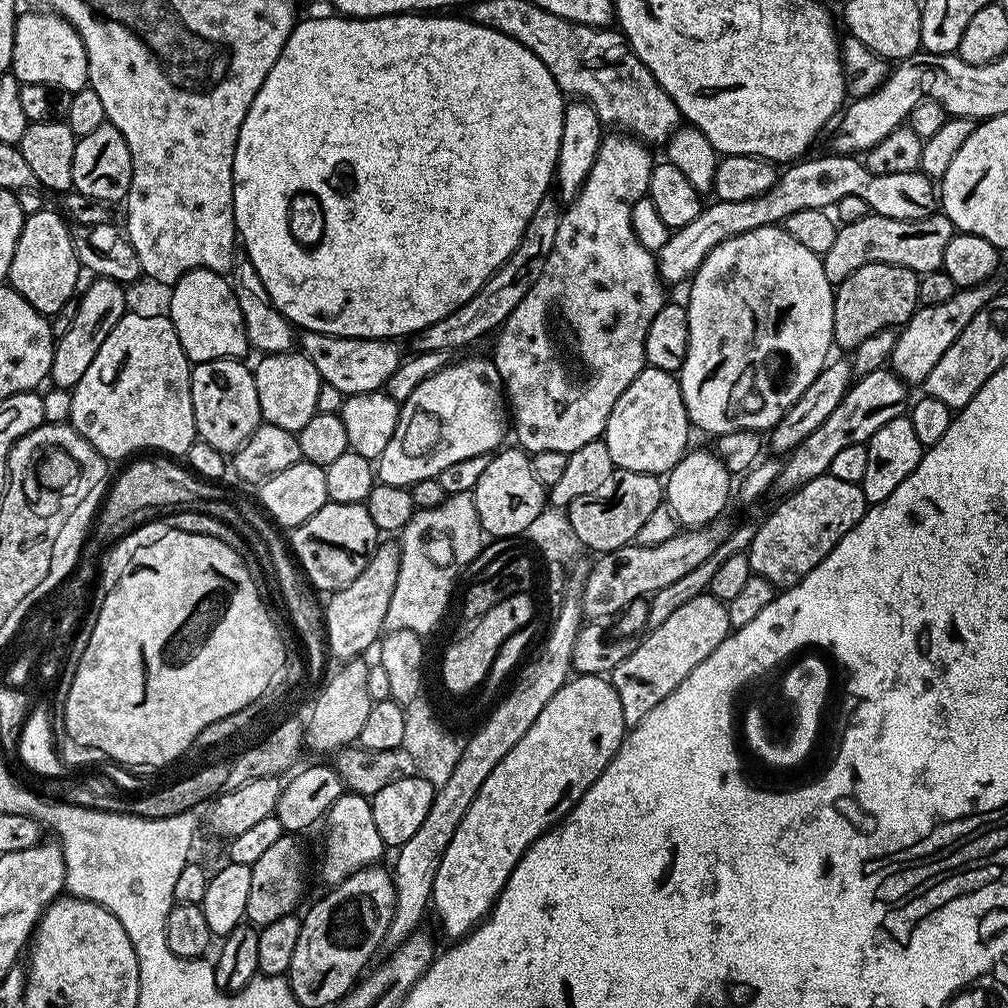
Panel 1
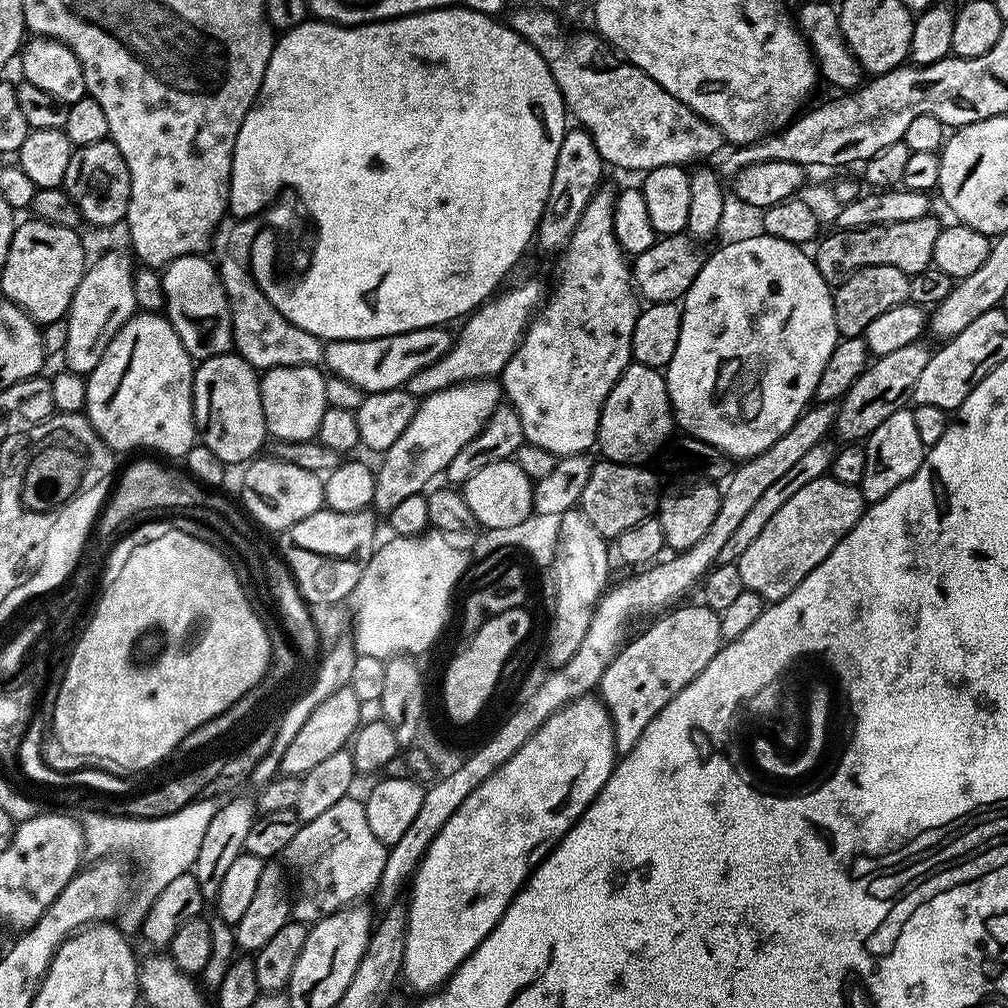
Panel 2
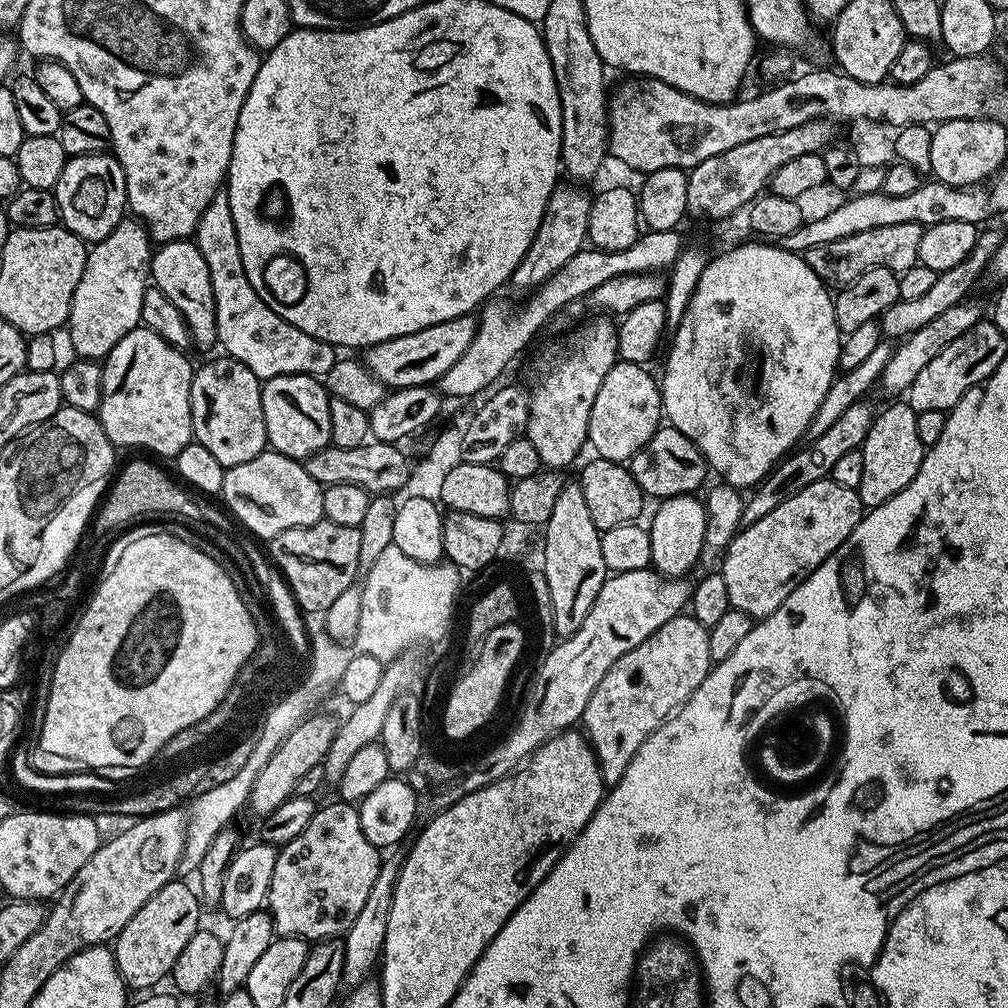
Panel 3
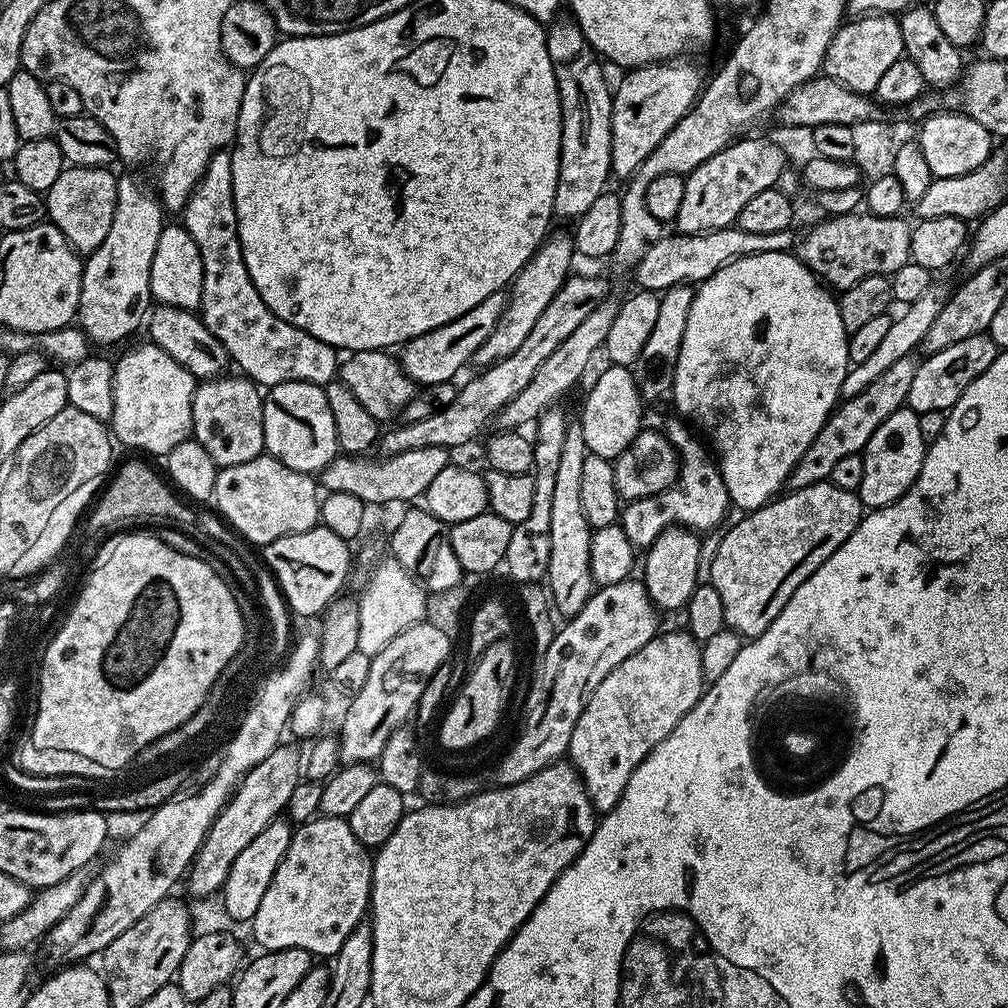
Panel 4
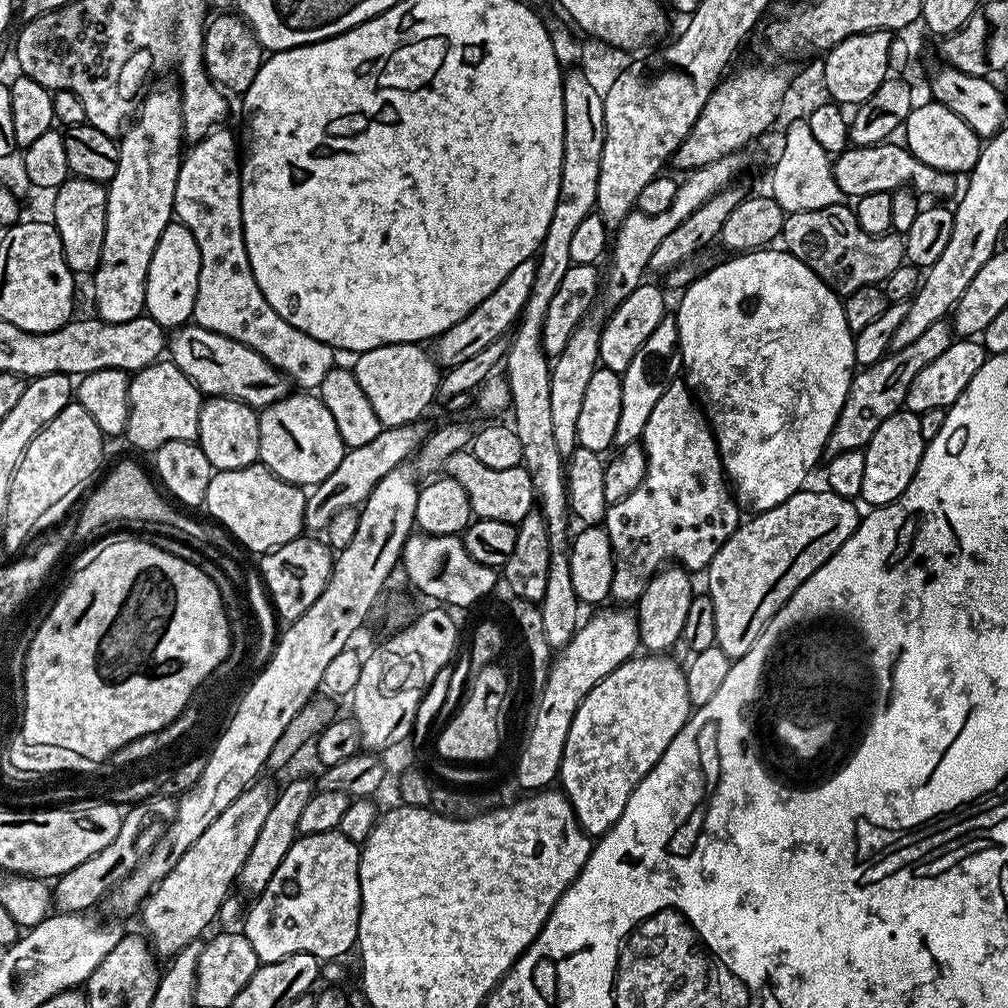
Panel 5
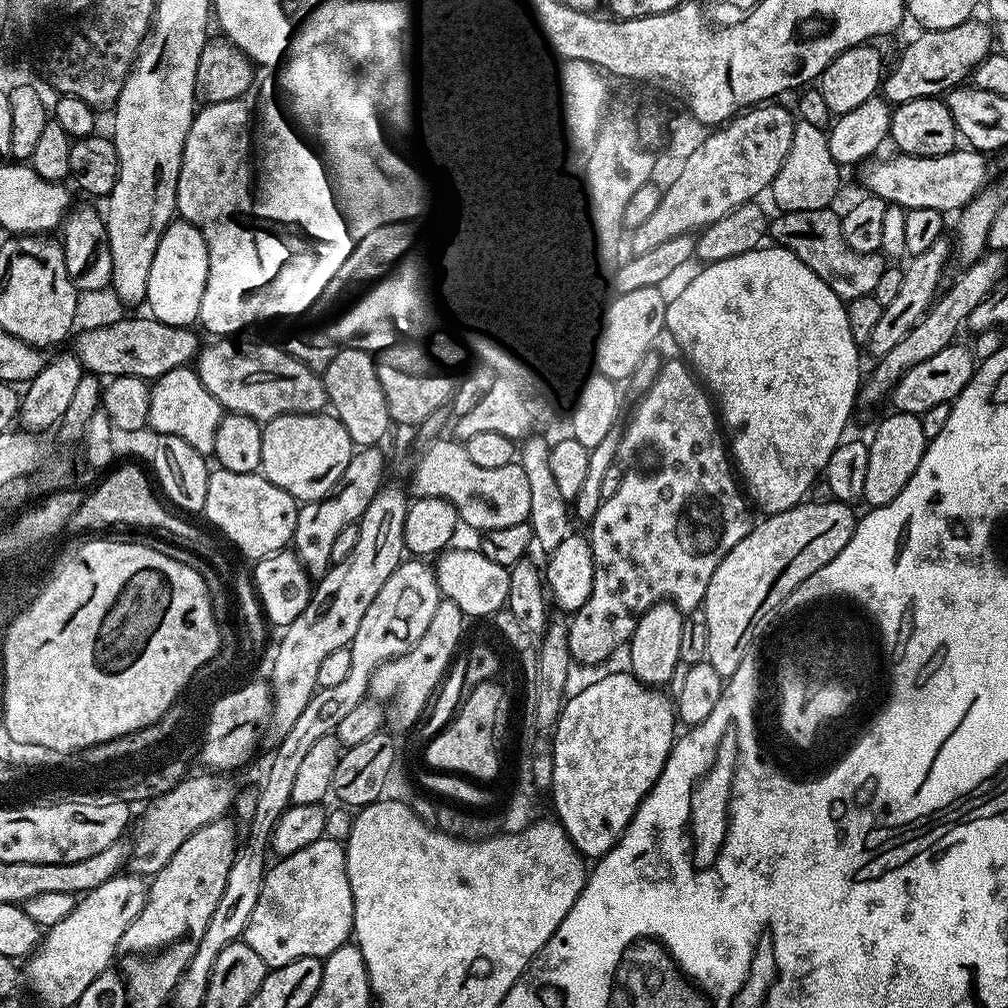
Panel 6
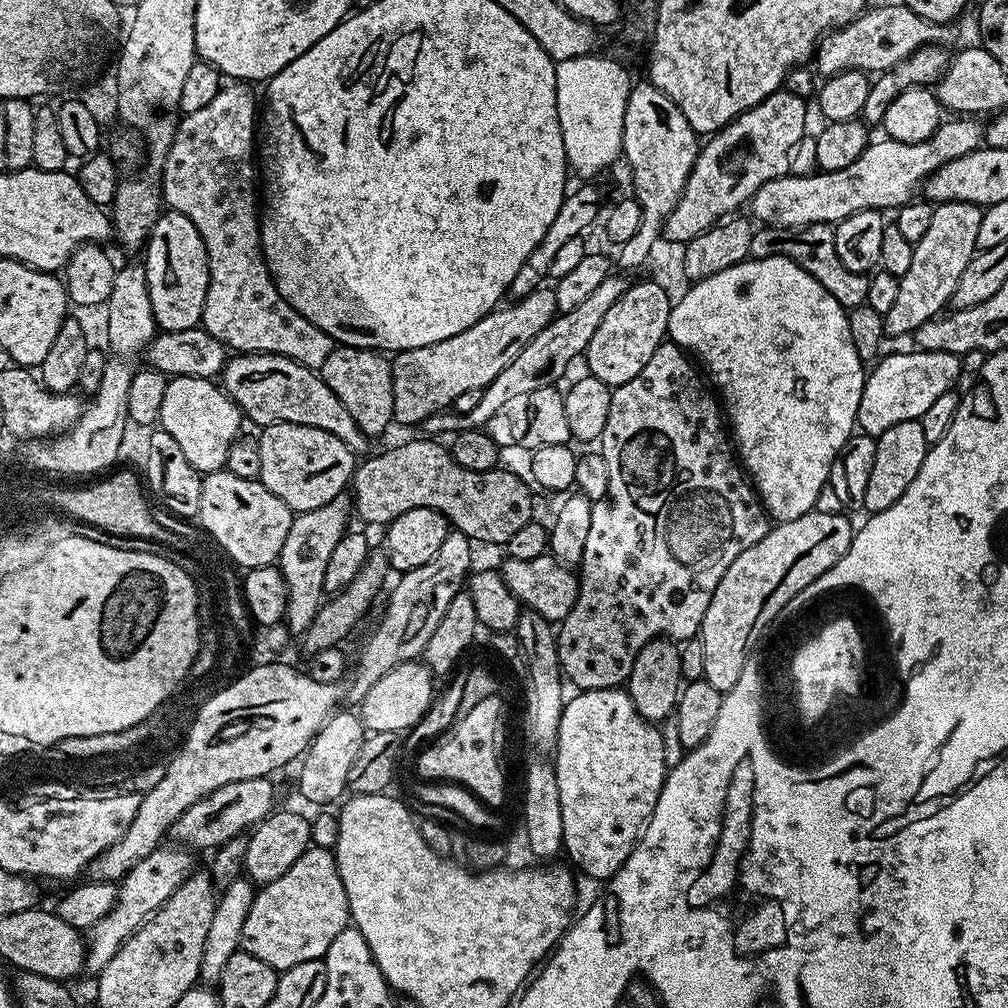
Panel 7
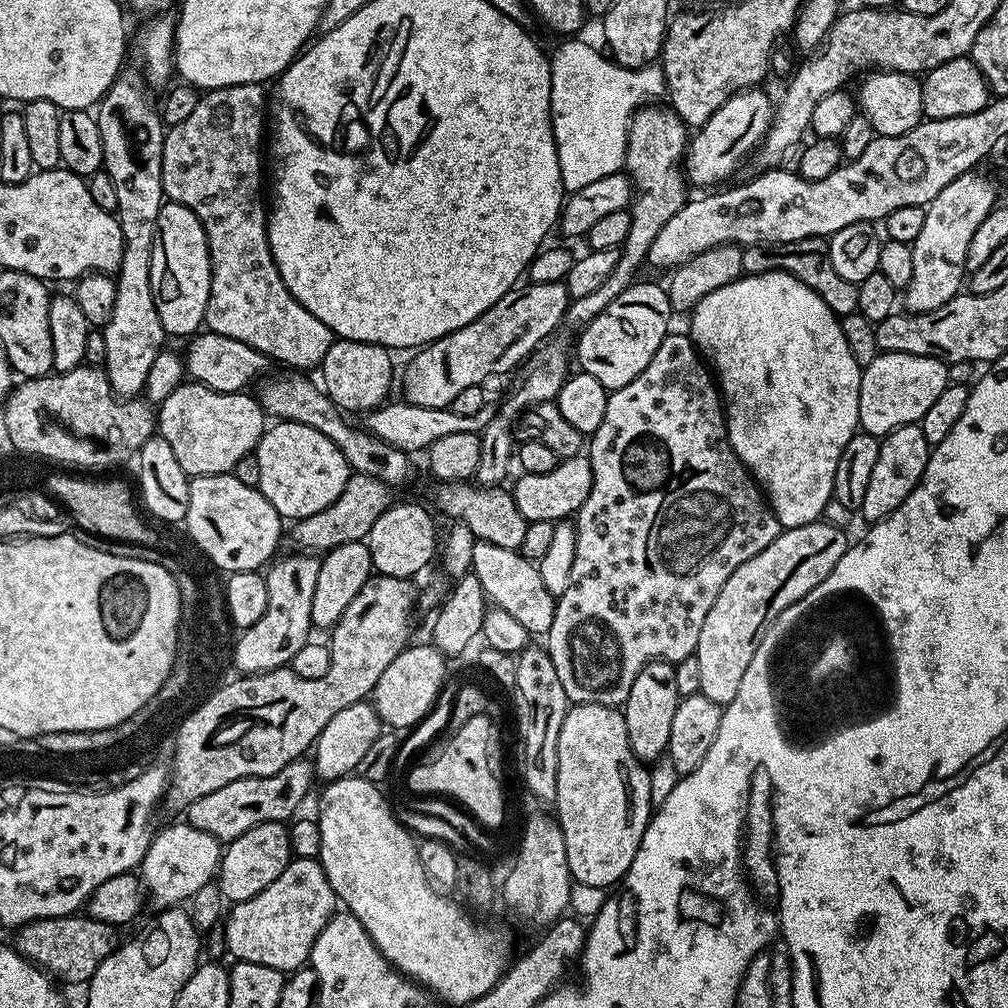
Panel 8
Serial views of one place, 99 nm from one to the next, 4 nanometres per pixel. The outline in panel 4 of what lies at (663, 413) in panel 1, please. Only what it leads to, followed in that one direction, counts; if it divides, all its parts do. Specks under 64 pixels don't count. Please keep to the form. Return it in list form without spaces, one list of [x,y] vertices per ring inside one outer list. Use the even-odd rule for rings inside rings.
[[[609,363],[607,367],[593,382],[592,389],[584,400],[584,409],[578,416],[578,423],[582,426],[582,438],[586,438],[589,453],[615,461],[622,450],[626,450],[626,446],[630,446],[630,442],[634,442],[636,435],[642,431],[646,404],[640,398],[631,367],[614,363]]]

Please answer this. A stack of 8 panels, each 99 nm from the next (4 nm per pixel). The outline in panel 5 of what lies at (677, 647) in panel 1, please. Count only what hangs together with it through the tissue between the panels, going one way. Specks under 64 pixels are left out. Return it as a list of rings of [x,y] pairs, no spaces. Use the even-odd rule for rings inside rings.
[[[637,654],[631,660],[618,666],[578,706],[574,722],[570,722],[570,734],[566,734],[566,750],[562,750],[562,762],[558,777],[559,787],[574,806],[574,814],[580,823],[580,829],[593,838],[599,838],[609,832],[622,818],[634,786],[650,774],[650,770],[662,758],[666,746],[674,742],[674,734],[682,730],[694,711],[690,702],[690,690],[686,688],[686,671],[668,654]]]

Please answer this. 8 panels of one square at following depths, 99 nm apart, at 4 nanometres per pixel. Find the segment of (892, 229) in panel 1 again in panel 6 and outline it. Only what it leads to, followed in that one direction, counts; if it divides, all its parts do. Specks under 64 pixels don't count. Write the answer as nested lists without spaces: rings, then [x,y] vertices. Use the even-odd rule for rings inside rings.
[[[831,207],[822,209],[794,210],[793,212],[783,212],[773,215],[768,225],[768,236],[771,237],[779,247],[790,250],[834,294],[838,294],[841,300],[847,302],[854,298],[870,296],[874,286],[878,286],[878,278],[882,278],[882,270],[886,266],[886,260],[880,252],[862,254],[858,250],[850,250],[846,246],[846,238],[842,238],[840,233],[840,222],[837,213]]]

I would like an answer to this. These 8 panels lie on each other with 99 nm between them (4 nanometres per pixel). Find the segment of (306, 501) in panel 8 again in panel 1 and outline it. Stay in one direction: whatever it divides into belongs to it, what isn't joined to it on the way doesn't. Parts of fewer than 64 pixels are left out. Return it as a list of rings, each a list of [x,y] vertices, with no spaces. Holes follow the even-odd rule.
[[[293,350],[290,352],[269,352],[259,357],[260,361],[254,364],[256,385],[258,386],[258,406],[263,423],[282,426],[282,430],[290,430],[297,433],[314,418],[318,406],[318,390],[322,383],[318,370],[314,370],[314,362],[305,356],[303,351]]]

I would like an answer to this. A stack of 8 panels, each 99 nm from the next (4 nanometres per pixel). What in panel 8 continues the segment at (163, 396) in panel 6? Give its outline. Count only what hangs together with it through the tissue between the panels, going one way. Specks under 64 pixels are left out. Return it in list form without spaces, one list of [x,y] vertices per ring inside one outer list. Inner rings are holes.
[[[185,382],[158,405],[159,435],[170,442],[178,466],[188,477],[231,473],[241,458],[255,453],[266,431],[266,413],[259,399],[248,395],[247,391],[215,392],[205,384]]]

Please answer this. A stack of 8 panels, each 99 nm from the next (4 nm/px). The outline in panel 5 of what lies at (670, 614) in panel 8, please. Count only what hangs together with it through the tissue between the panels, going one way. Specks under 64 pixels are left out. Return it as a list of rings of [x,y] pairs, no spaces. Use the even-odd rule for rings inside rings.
[[[687,383],[671,384],[666,394],[658,398],[646,422],[642,443],[648,459],[644,480],[633,492],[626,494],[626,498],[609,507],[602,525],[610,538],[612,556],[616,559],[611,599],[624,606],[639,601],[650,578],[654,578],[654,574],[669,562],[679,562],[688,570],[707,569],[708,563],[714,554],[718,554],[726,538],[730,538],[730,534],[734,534],[734,530],[742,523],[742,512],[725,477],[724,464],[720,461],[720,447],[712,435],[712,425]]]

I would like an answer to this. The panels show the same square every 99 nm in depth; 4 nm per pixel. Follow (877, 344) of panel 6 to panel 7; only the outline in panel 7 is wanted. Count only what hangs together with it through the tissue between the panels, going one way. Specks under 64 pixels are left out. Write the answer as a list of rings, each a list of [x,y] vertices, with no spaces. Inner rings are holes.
[[[946,201],[945,204],[935,205],[930,227],[912,246],[910,270],[900,276],[894,306],[890,306],[884,315],[885,337],[911,337],[927,320],[937,319],[949,307],[958,286],[958,278],[962,278],[962,270],[966,270],[970,258],[978,251],[976,239],[983,213],[983,207],[962,201]]]

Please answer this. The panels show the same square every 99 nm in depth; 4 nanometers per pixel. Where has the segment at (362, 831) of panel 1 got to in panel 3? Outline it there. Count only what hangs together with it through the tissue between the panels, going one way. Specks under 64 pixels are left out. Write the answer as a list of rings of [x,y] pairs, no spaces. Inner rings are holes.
[[[335,802],[317,807],[302,834],[281,847],[276,853],[274,878],[270,878],[270,890],[266,901],[266,911],[272,916],[272,925],[276,927],[276,936],[297,936],[309,942],[323,942],[343,937],[348,931],[350,922],[358,918],[374,878],[382,863],[381,849],[375,848],[362,834],[360,810],[352,802]]]

